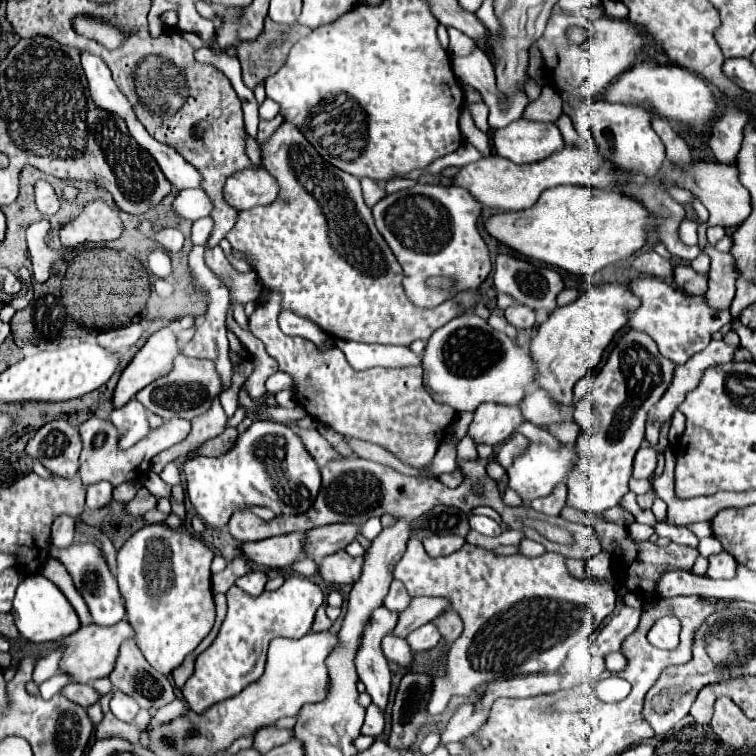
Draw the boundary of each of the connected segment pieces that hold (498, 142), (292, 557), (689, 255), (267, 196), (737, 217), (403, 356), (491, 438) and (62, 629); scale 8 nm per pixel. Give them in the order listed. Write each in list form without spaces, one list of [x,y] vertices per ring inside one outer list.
[[[518,119],[508,127],[494,131],[494,147],[500,157],[514,163],[534,163],[562,149],[564,139],[554,123]]]
[[[288,533],[270,537],[266,541],[244,543],[242,553],[248,561],[268,567],[268,569],[286,569],[300,559],[306,547],[306,533]]]
[[[648,181],[644,187],[626,185],[624,189],[626,189],[626,193],[638,197],[644,203],[644,207],[648,207],[648,211],[654,217],[658,237],[662,243],[666,243],[666,249],[672,255],[682,257],[686,261],[692,261],[694,257],[698,257],[698,253],[700,253],[698,245],[688,247],[688,245],[680,243],[680,239],[678,239],[678,227],[686,217],[684,207],[680,203],[676,203],[664,189],[660,189],[660,183]]]
[[[264,169],[238,171],[224,185],[224,199],[244,211],[256,205],[270,205],[278,197],[278,181]]]
[[[692,161],[692,165],[682,169],[678,165],[666,163],[662,167],[662,171],[658,171],[658,181],[666,189],[680,187],[680,189],[690,191],[694,197],[698,197],[704,203],[704,207],[710,211],[710,219],[708,219],[706,225],[722,225],[726,229],[738,227],[740,223],[744,223],[748,219],[748,215],[752,211],[752,207],[750,207],[750,193],[740,183],[738,169],[732,167],[732,165],[708,163],[708,161]]]
[[[336,339],[336,347],[346,355],[348,363],[354,369],[370,369],[370,367],[408,367],[420,365],[420,355],[416,355],[410,347],[402,345],[366,345],[346,339]]]
[[[482,403],[482,407],[474,413],[468,435],[472,435],[476,443],[498,445],[506,441],[522,421],[524,417],[518,405],[510,407],[500,403]]]
[[[28,575],[16,589],[14,597],[14,607],[12,607],[12,617],[16,623],[16,629],[20,635],[32,643],[44,643],[44,641],[56,641],[66,635],[72,635],[74,631],[80,629],[78,615],[74,607],[68,603],[68,599],[62,595],[62,591],[46,577],[38,575]]]

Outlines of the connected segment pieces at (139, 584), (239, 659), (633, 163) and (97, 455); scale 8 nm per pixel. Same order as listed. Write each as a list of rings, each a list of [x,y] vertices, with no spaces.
[[[164,523],[146,525],[136,531],[118,551],[118,569],[116,579],[120,593],[126,601],[128,623],[136,631],[136,643],[148,663],[152,663],[160,673],[172,673],[188,653],[192,653],[198,643],[210,633],[214,625],[214,601],[212,601],[212,583],[210,583],[210,563],[214,551],[204,545],[200,539],[180,531],[170,529]]]
[[[292,573],[286,577],[284,585],[276,591],[264,591],[260,597],[250,597],[244,591],[240,591],[238,587],[232,587],[228,593],[228,615],[220,627],[218,637],[212,641],[212,645],[202,651],[196,659],[196,671],[194,675],[186,681],[186,685],[182,687],[182,695],[188,703],[188,707],[194,713],[204,713],[206,709],[210,709],[214,703],[226,701],[234,695],[238,695],[244,687],[248,687],[250,683],[258,681],[260,675],[264,673],[264,665],[266,665],[266,649],[268,643],[274,637],[290,637],[290,639],[300,639],[302,635],[306,635],[312,629],[312,621],[314,621],[314,613],[316,609],[324,603],[324,593],[322,589],[312,581],[306,579],[298,573]]]
[[[590,101],[586,103],[586,111],[592,117],[592,137],[598,145],[600,155],[608,161],[620,165],[628,171],[640,171],[646,177],[656,175],[662,167],[666,153],[660,137],[652,129],[652,119],[656,117],[652,109],[634,103],[608,103],[608,101]]]
[[[92,417],[88,419],[86,423],[80,425],[80,435],[82,435],[82,443],[84,443],[84,449],[82,449],[82,455],[80,455],[80,479],[84,485],[92,485],[92,483],[98,483],[98,481],[110,481],[114,487],[124,483],[124,481],[138,481],[150,467],[150,461],[154,455],[158,455],[160,451],[164,449],[170,449],[172,445],[184,441],[190,433],[190,423],[184,421],[184,419],[170,419],[166,421],[162,427],[158,429],[152,429],[150,435],[136,443],[134,447],[130,449],[120,449],[118,447],[118,431],[116,427],[108,421],[108,419],[98,419],[98,417]]]

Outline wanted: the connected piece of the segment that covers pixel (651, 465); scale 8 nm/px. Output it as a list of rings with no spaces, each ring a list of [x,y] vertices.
[[[640,447],[634,459],[634,479],[650,479],[656,471],[656,451],[650,447]]]

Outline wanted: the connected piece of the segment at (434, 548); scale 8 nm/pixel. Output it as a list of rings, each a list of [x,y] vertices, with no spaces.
[[[432,535],[432,537],[422,539],[422,543],[430,557],[440,557],[440,555],[450,555],[450,553],[462,549],[462,545],[466,541],[458,535]]]

